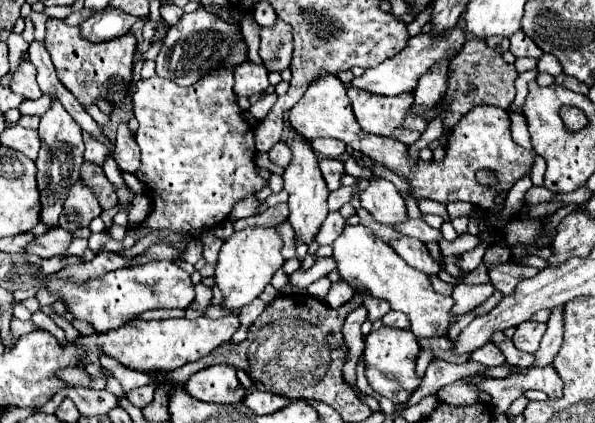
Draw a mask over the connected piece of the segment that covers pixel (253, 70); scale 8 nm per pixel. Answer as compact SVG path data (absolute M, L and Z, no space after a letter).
M243 62L235 68L235 86L233 86L235 94L253 96L253 94L261 94L267 88L269 88L269 80L265 66Z

